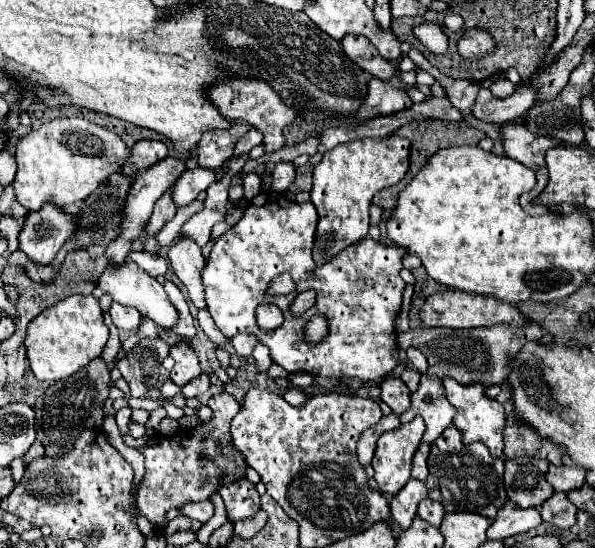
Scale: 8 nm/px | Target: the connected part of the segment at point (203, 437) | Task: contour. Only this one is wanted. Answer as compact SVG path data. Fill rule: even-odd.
M228 392L216 394L210 398L208 406L212 408L212 422L201 423L192 430L192 438L174 436L174 438L160 438L158 444L144 448L146 456L146 474L142 488L138 490L138 510L148 522L154 526L154 530L162 532L166 522L166 512L170 508L182 506L188 500L208 500L216 490L220 482L228 482L232 478L244 476L244 458L242 454L230 444L230 420L238 414L240 404L236 398ZM200 454L206 456L206 462L200 464Z

